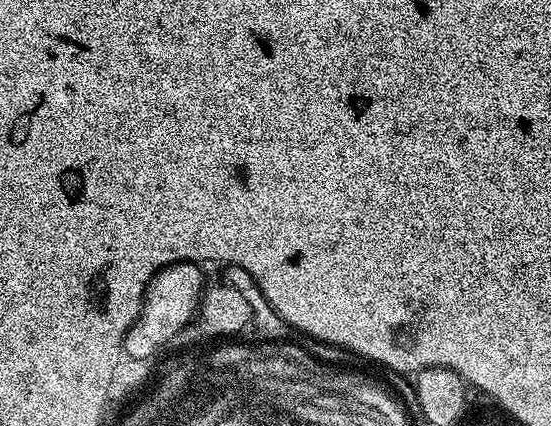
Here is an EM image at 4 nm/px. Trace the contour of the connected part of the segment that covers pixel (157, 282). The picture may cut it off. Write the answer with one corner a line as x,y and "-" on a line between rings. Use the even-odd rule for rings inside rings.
178,261
169,264
154,273
153,279
146,285
144,291
147,295
145,311
141,315
141,323
129,333
127,349
135,357
151,355
157,347
163,347
167,339
175,337
180,328
192,322
199,298
202,296
205,282
198,262

